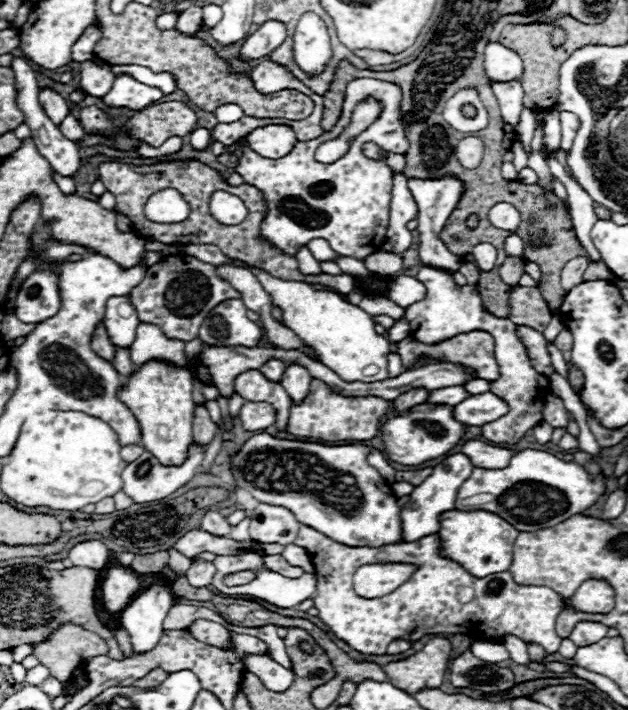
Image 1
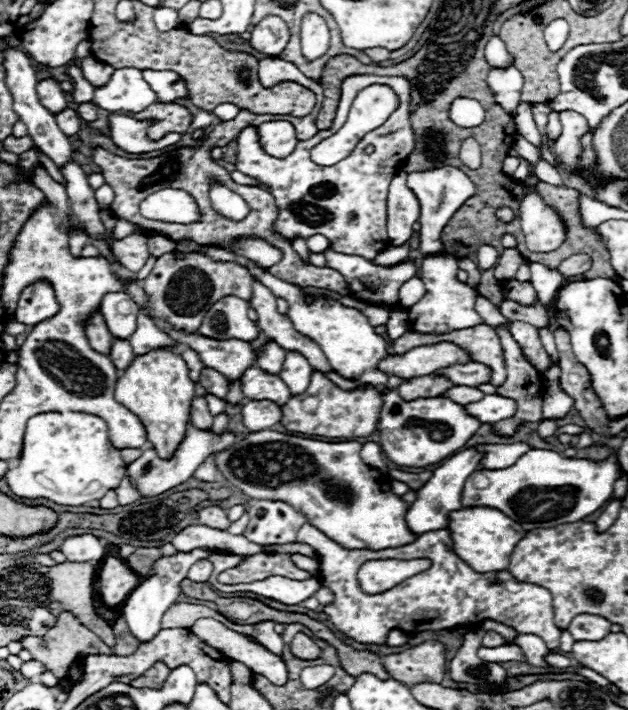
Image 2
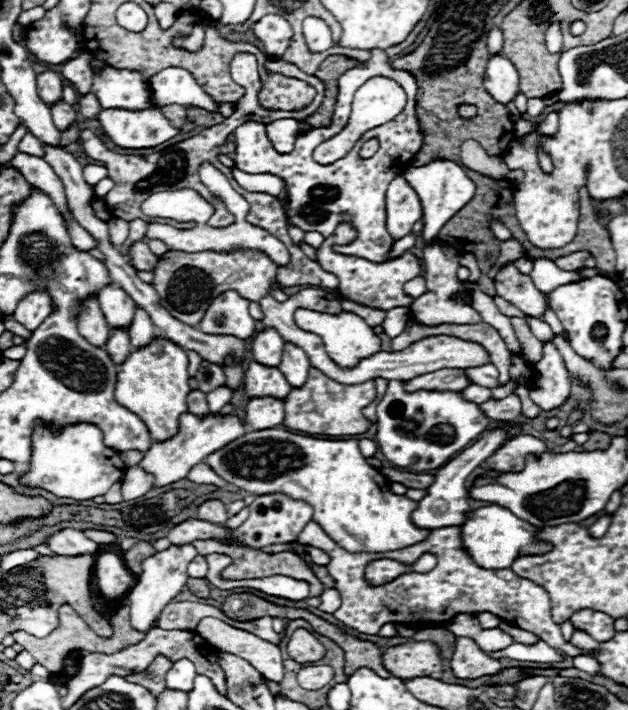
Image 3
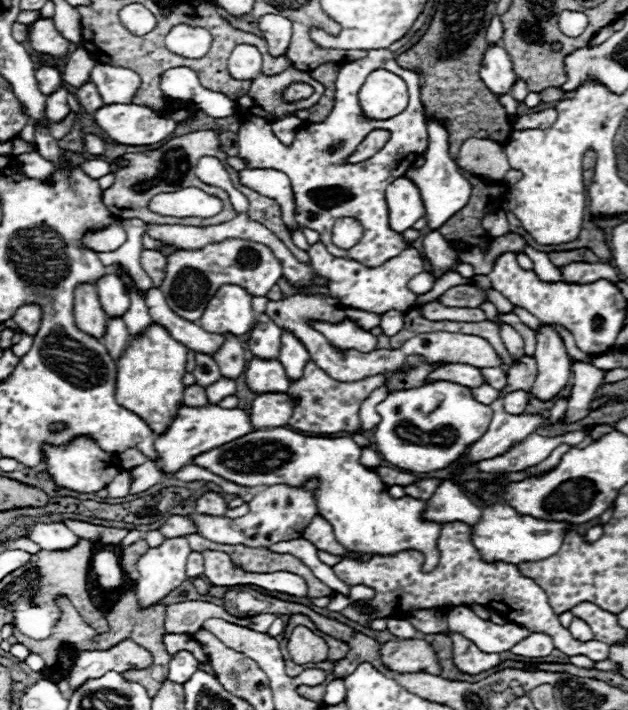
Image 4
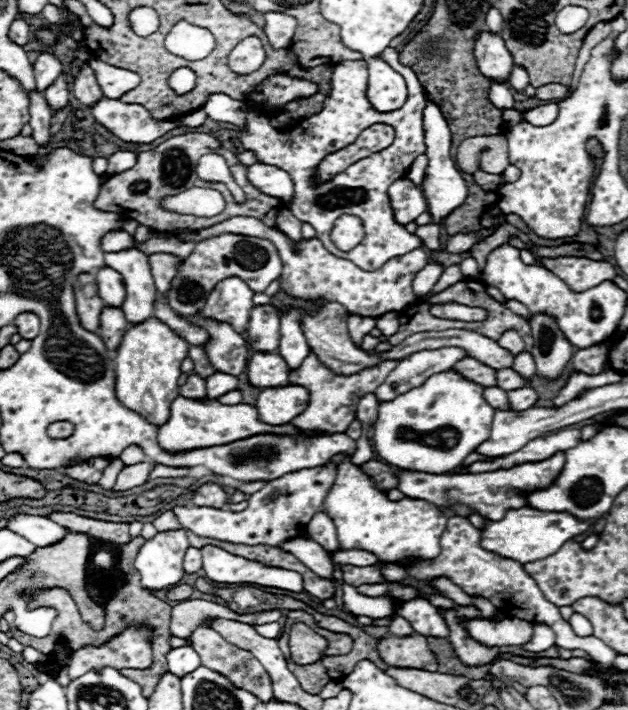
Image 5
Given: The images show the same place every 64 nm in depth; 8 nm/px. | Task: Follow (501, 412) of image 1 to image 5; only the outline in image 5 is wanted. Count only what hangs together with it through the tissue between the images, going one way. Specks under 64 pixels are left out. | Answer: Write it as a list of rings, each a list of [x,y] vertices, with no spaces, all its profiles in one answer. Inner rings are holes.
[[[518,388],[518,390],[510,390],[508,398],[514,410],[524,410],[524,408],[532,408],[538,402],[538,392],[534,388]]]

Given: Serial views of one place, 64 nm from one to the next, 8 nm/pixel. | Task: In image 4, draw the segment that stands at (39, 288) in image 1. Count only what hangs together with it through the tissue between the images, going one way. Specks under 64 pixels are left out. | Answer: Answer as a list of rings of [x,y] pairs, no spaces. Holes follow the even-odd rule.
[[[22,306],[16,314],[14,314],[14,322],[18,324],[18,328],[22,332],[26,332],[28,336],[34,336],[38,332],[38,326],[40,326],[40,318],[42,318],[42,312],[38,306]]]

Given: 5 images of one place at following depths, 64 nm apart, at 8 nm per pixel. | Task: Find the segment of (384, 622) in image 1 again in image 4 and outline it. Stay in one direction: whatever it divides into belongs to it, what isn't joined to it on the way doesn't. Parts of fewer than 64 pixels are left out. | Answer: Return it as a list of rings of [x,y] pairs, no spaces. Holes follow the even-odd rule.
[[[316,515],[314,520],[308,524],[308,528],[302,532],[302,538],[312,540],[312,544],[318,550],[324,550],[330,554],[344,554],[346,552],[334,538],[332,526],[319,515]],[[448,522],[442,526],[440,540],[438,540],[438,550],[440,550],[440,562],[432,572],[422,570],[422,554],[416,554],[416,550],[406,550],[396,556],[374,556],[370,562],[356,562],[356,560],[342,560],[340,564],[334,566],[334,574],[346,582],[348,586],[370,586],[376,590],[376,596],[368,600],[372,606],[376,606],[380,612],[378,614],[358,614],[352,606],[344,608],[342,614],[358,624],[366,624],[370,618],[388,618],[388,616],[404,616],[412,608],[438,608],[442,604],[480,604],[488,606],[496,612],[500,612],[506,620],[524,624],[530,632],[546,632],[552,636],[554,646],[568,654],[584,654],[594,662],[606,660],[610,654],[608,644],[598,642],[598,640],[588,640],[580,642],[572,638],[570,630],[564,628],[554,614],[552,606],[548,604],[548,598],[544,590],[524,574],[520,574],[516,564],[506,564],[506,562],[486,562],[482,560],[480,552],[474,548],[472,538],[470,538],[470,526],[464,522]]]

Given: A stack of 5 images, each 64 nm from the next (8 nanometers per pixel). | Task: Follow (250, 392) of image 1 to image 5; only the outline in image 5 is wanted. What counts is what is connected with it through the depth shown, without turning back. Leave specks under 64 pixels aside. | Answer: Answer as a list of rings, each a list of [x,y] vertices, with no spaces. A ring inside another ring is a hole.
[[[254,352],[248,360],[246,374],[256,388],[276,388],[288,384],[290,368],[278,352]]]

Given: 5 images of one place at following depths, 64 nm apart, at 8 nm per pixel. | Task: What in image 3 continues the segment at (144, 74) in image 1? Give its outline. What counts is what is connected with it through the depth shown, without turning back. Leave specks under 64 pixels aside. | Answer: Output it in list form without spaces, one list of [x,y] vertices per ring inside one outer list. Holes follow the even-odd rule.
[[[166,68],[152,78],[152,88],[156,92],[156,106],[166,104],[184,104],[198,106],[206,112],[220,112],[220,102],[208,96],[192,74],[184,68]]]

